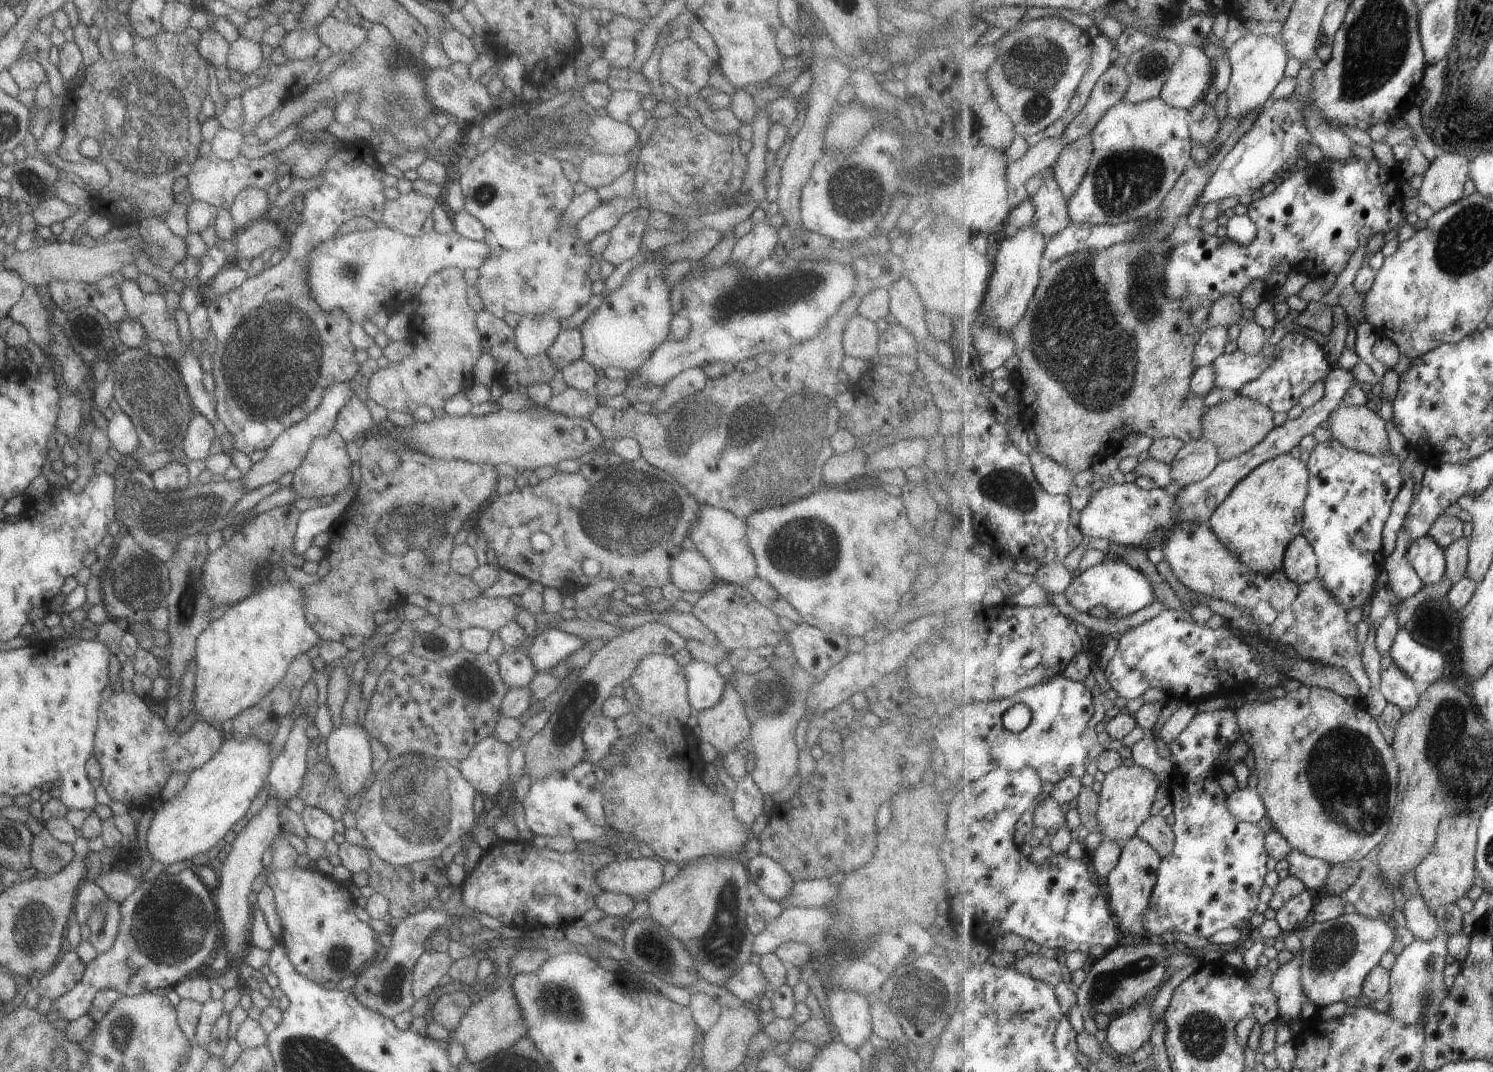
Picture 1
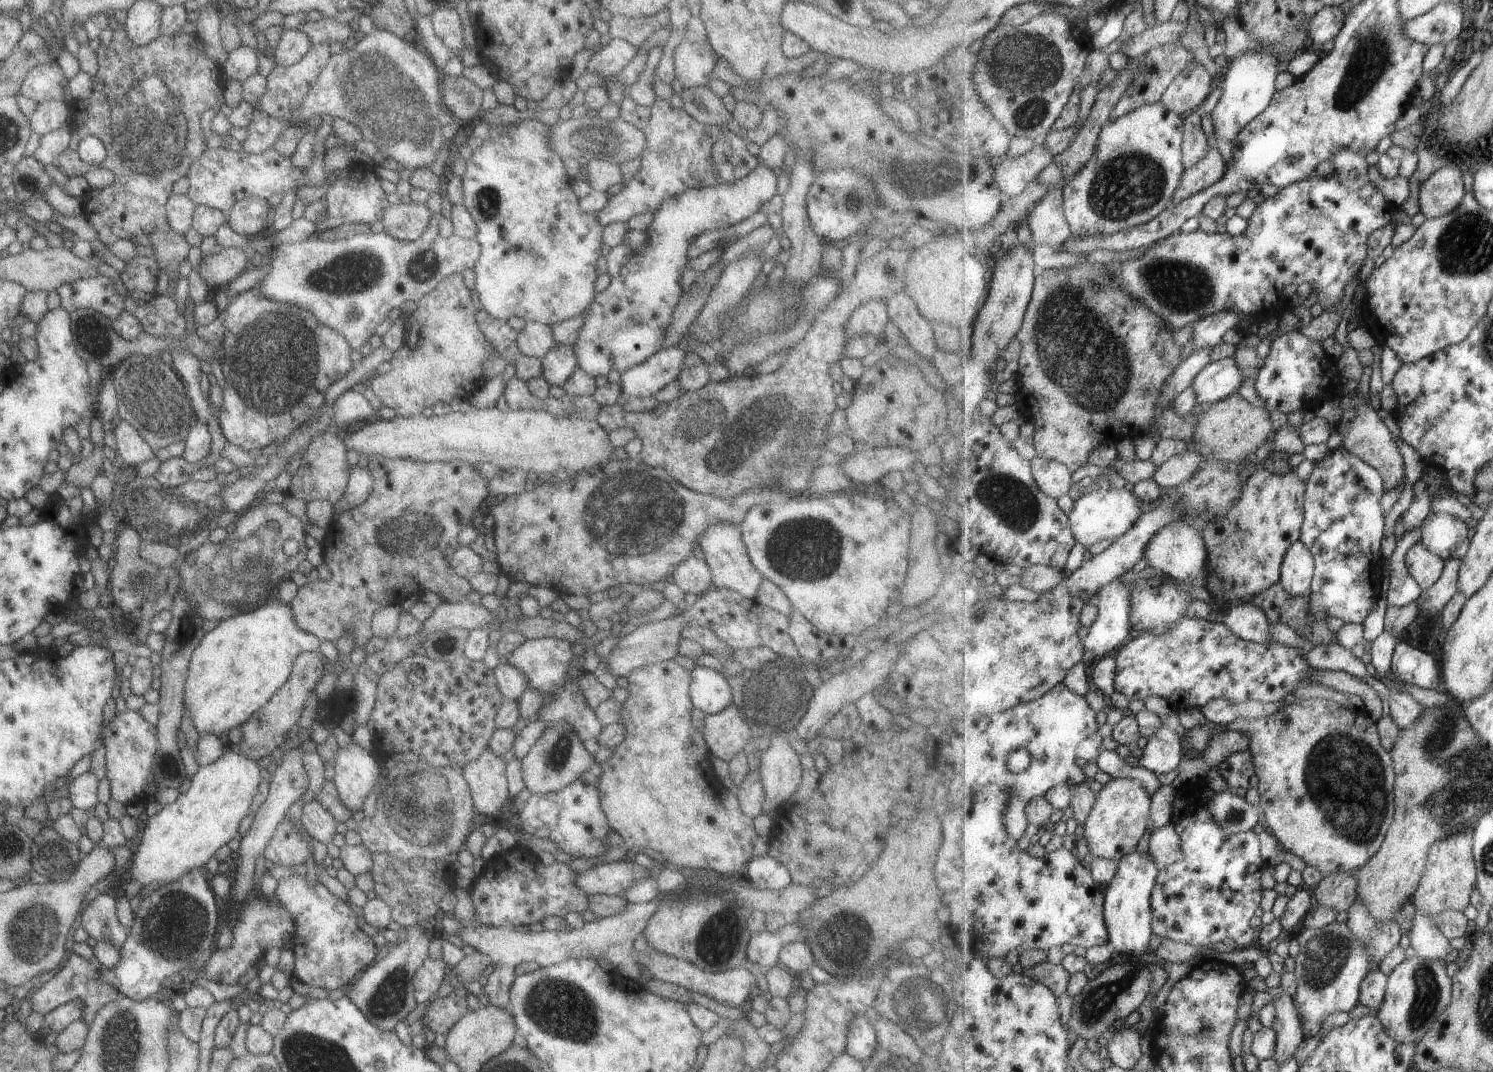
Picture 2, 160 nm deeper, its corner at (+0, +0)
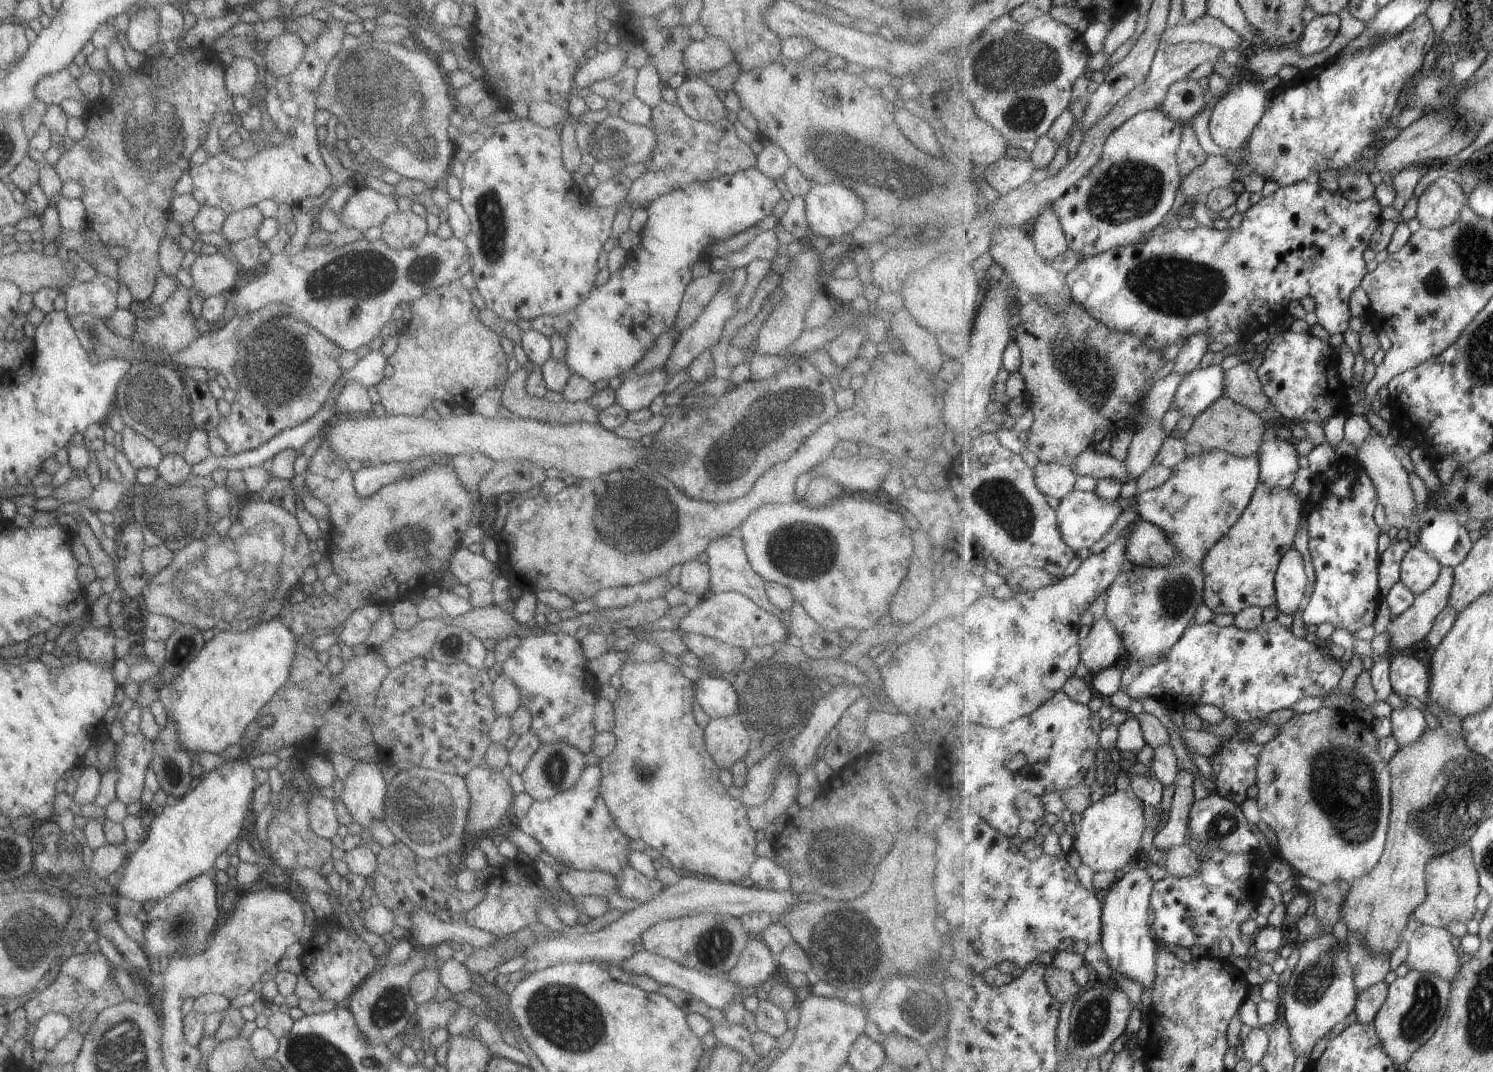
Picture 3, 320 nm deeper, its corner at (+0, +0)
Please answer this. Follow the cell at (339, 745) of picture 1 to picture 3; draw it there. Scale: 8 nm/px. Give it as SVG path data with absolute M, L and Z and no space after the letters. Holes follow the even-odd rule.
M374 760L358 761L352 770L341 781L343 789L339 801L345 805L352 820L367 830L372 820L381 821L384 817L387 786Z

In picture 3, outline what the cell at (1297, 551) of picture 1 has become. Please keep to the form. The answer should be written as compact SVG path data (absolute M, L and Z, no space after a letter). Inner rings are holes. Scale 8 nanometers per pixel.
M1293 547L1281 559L1276 576L1276 607L1284 614L1297 614L1307 594L1307 572L1301 552Z

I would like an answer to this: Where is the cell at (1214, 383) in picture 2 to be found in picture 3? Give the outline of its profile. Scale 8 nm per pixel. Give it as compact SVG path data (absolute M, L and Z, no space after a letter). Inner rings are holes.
M1218 365L1197 368L1184 376L1171 410L1181 411L1183 417L1196 417L1224 396L1225 371Z

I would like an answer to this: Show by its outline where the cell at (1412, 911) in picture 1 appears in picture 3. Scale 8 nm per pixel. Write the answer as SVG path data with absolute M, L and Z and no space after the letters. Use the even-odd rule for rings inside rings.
M1418 924L1407 941L1406 964L1409 970L1433 973L1455 984L1463 965L1447 929Z

